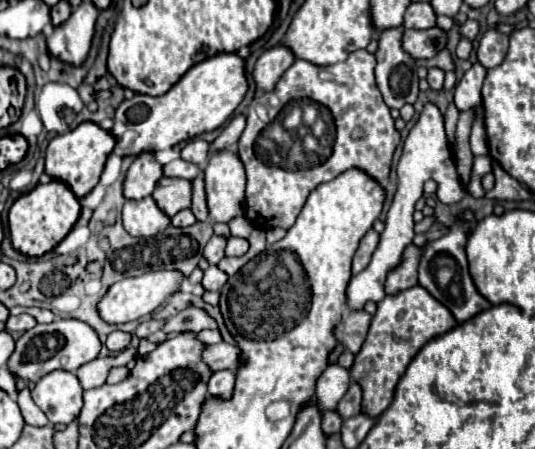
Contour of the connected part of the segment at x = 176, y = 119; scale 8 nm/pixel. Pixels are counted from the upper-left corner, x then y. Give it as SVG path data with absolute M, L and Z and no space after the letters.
M217 53L213 57L207 57L207 59L199 61L197 65L193 65L179 79L179 83L175 83L165 95L151 97L151 95L139 95L137 93L133 99L125 99L117 107L115 125L111 129L113 137L117 139L113 153L117 153L119 157L125 157L125 155L137 155L137 153L147 151L147 149L161 151L161 149L169 149L181 141L189 141L201 133L215 131L231 117L231 113L243 101L247 89L249 89L249 83L247 83L247 75L245 75L245 61L237 53Z

